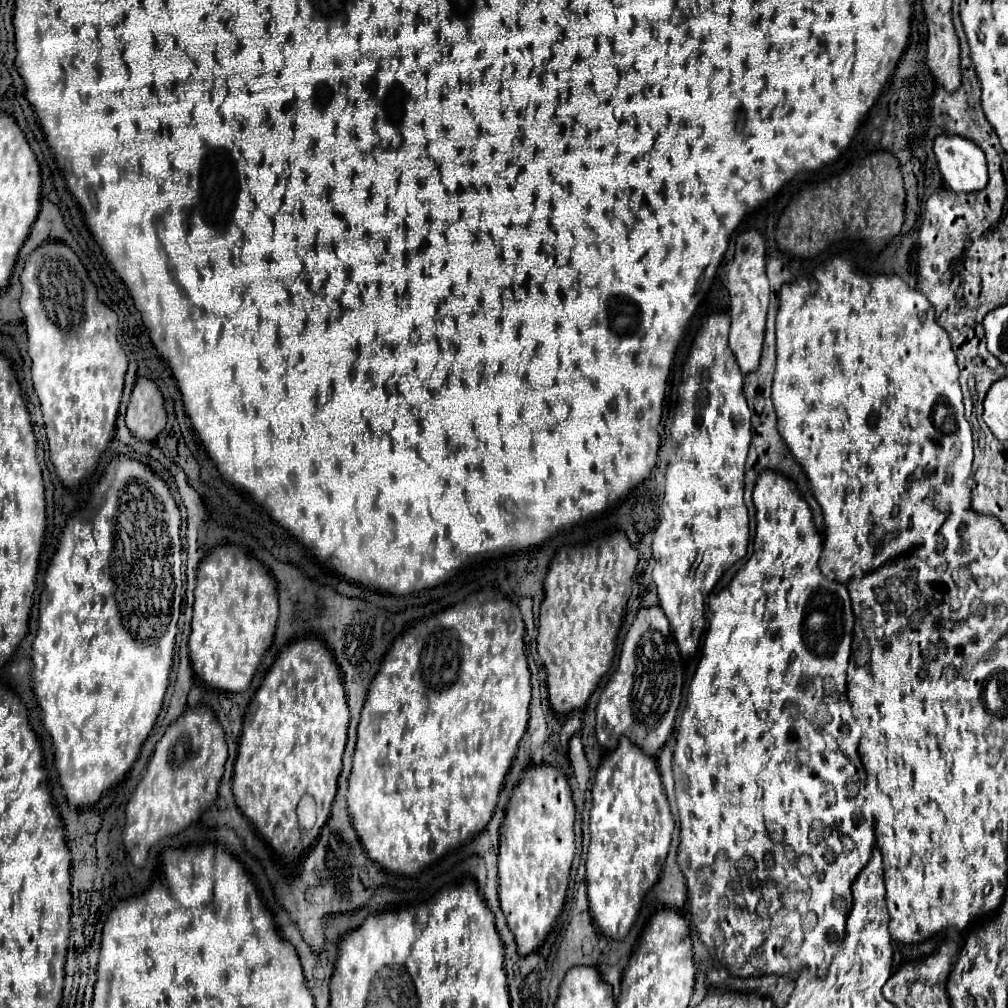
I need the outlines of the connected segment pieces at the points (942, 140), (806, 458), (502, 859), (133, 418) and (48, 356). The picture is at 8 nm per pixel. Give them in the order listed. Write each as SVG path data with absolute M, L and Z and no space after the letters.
M938 135L934 155L944 183L954 193L976 193L988 185L986 157L976 143L958 135Z
M850 251L840 253L840 255L832 255L828 257L824 263L818 265L818 281L816 285L810 283L810 279L806 275L800 275L794 283L786 283L782 285L782 293L780 293L780 307L778 307L778 315L776 315L776 371L774 371L774 385L772 385L772 401L774 401L774 409L778 415L778 431L782 435L782 439L786 441L786 445L790 447L790 451L794 453L796 461L804 467L814 497L822 507L824 513L824 525L826 525L826 541L824 541L824 573L826 575L834 575L836 579L840 579L842 583L848 583L852 577L874 571L876 567L880 567L882 563L896 559L896 555L904 555L910 551L910 547L914 547L920 537L936 537L936 531L940 529L940 525L946 521L946 517L950 513L960 513L970 509L970 485L966 483L966 479L970 477L970 467L972 467L972 431L968 421L964 419L964 405L962 405L962 393L960 393L960 385L958 385L958 367L956 367L956 359L952 353L952 345L948 339L948 333L938 325L936 317L934 317L934 307L932 303L926 299L926 295L914 287L910 287L902 277L898 277L896 273L876 273L876 275L868 275L862 273L856 265L856 259Z
M548 763L528 765L520 775L520 781L516 783L512 797L508 801L506 817L500 827L500 853L498 853L500 907L510 931L514 933L520 955L532 953L546 939L554 919L562 911L568 889L568 875L576 855L574 815L576 815L576 805L572 799L572 787L568 777L558 767Z
M138 377L126 409L126 427L136 439L148 441L154 441L166 427L164 397L152 379Z
M48 239L40 243L28 257L20 275L22 295L20 309L24 313L24 325L28 331L28 353L32 357L32 381L40 399L44 427L50 445L50 461L58 473L58 479L66 487L76 487L80 481L94 473L96 463L106 449L106 443L114 435L114 423L118 415L118 403L122 397L126 375L126 353L118 343L118 317L106 307L96 293L96 285L88 277L86 267L78 255L62 241Z

